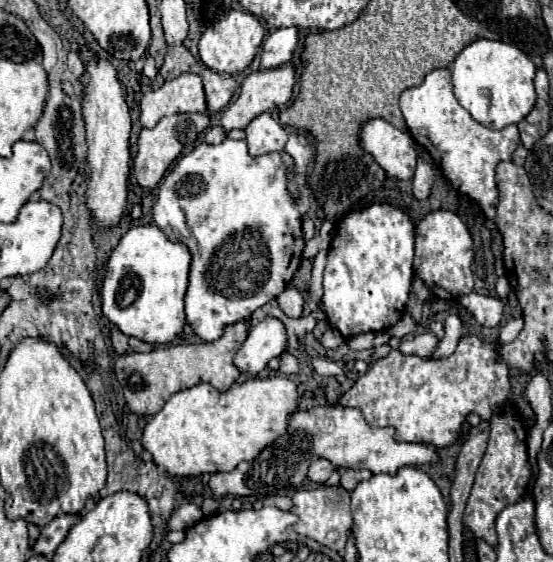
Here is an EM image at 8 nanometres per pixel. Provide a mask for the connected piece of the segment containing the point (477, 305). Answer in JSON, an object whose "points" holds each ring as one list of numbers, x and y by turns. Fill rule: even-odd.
{"points":[[500,277,496,281,496,293,494,295,478,295,468,293,460,297,460,303,474,315,474,319,484,327,498,327,504,317,504,297,510,293,510,283,506,277]]}

